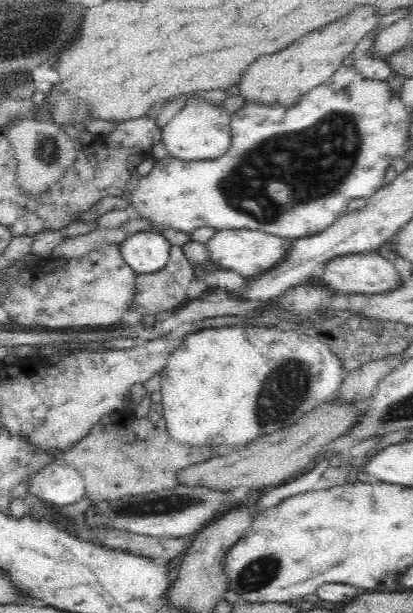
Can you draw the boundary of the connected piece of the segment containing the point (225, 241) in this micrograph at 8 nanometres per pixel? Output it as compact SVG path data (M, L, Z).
M216 230L204 247L209 253L210 261L216 263L225 270L235 271L243 277L259 275L270 267L277 265L288 252L291 240L278 235L257 230Z

